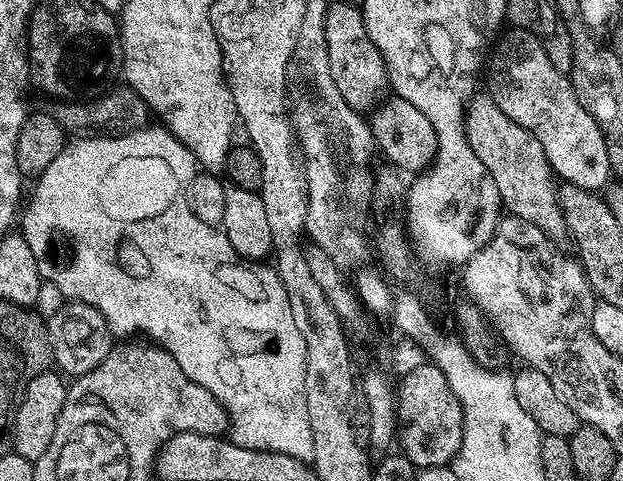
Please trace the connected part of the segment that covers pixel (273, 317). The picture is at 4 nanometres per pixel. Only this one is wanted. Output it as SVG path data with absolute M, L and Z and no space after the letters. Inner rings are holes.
M165 128L158 130L147 129L145 132L122 132L119 138L98 138L102 136L82 136L79 142L71 141L63 146L60 156L48 164L48 168L43 174L39 174L36 179L38 187L34 190L34 210L23 209L20 214L20 233L24 240L28 240L28 248L40 260L45 259L45 254L50 250L50 230L58 229L70 232L74 240L74 260L70 267L53 266L46 260L39 261L38 271L42 273L43 279L52 281L58 285L59 295L70 300L79 300L102 306L106 314L110 314L111 322L118 326L118 336L125 335L129 330L147 330L152 334L157 345L173 357L175 354L176 364L180 368L186 366L184 372L200 388L208 388L212 396L226 409L229 429L234 429L232 441L238 446L243 446L249 450L271 450L287 454L293 458L310 460L313 456L312 444L312 424L309 423L308 404L306 403L306 367L282 366L282 346L301 347L304 342L304 335L296 321L294 307L291 306L289 298L286 297L286 289L280 280L277 269L273 265L255 264L247 260L232 248L228 236L219 227L204 224L192 212L188 204L186 195L186 182L182 173L186 170L186 165L191 165L192 159L189 150L181 142L175 140L173 134Z

